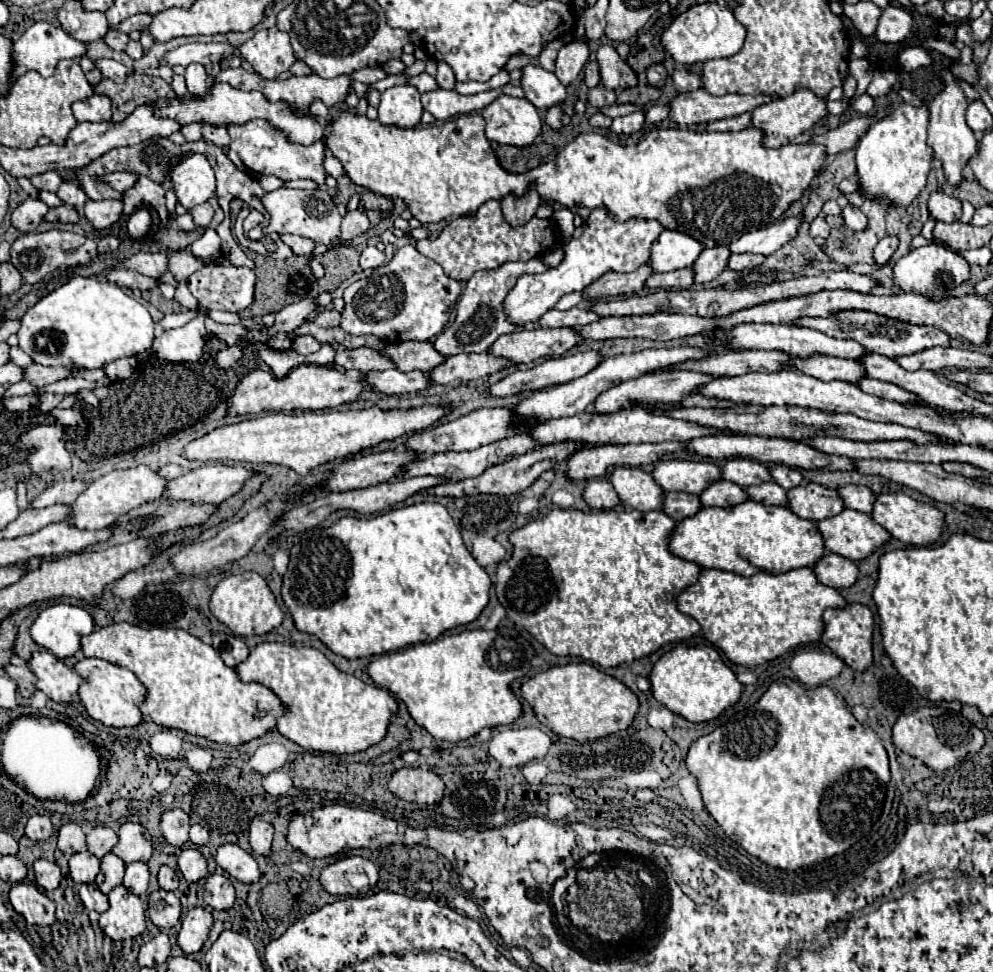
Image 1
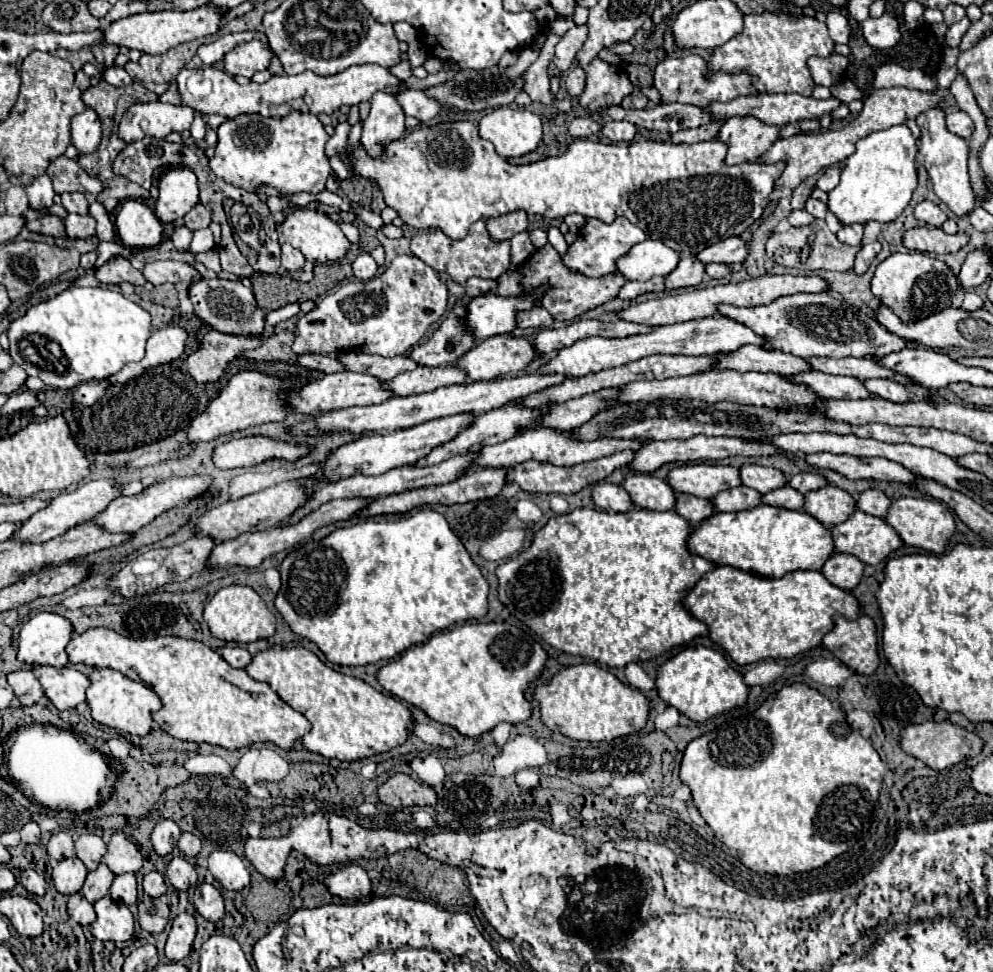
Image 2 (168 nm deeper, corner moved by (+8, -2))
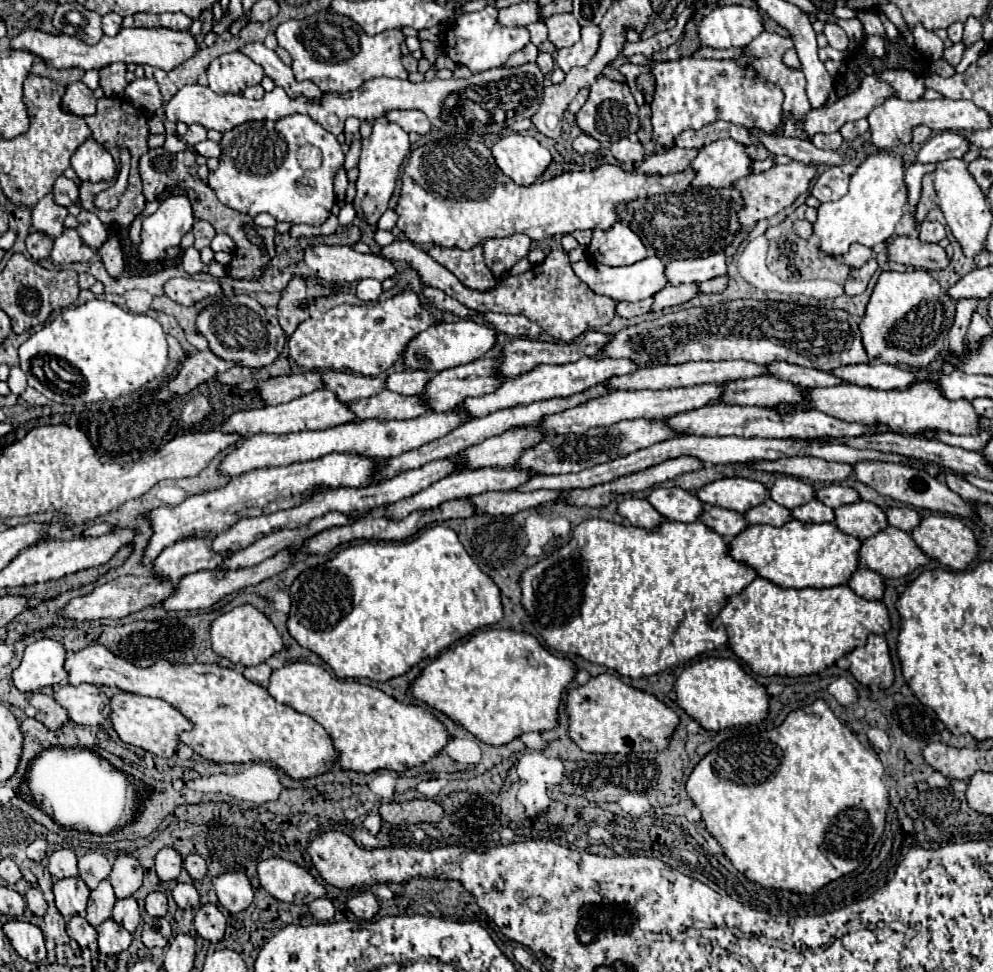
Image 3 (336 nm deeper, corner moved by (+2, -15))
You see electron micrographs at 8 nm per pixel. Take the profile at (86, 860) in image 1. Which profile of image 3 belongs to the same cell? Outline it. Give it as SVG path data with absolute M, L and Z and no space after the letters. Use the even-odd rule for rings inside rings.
M79 876L59 880L53 886L53 894L55 894L55 906L63 914L63 918L71 918L85 912L89 888Z

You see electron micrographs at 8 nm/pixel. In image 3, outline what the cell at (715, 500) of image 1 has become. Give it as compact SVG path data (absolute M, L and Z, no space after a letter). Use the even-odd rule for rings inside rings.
M771 498L765 500L763 504L751 508L749 512L745 512L745 516L747 516L749 524L771 524L771 526L783 526L793 518L789 508L777 504Z

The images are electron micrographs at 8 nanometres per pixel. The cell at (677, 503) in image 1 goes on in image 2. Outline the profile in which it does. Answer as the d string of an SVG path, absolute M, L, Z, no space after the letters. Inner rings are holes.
M677 493L675 497L675 511L693 527L701 525L701 521L705 521L707 517L711 517L713 505L707 499L699 499L693 495L685 495L685 493Z

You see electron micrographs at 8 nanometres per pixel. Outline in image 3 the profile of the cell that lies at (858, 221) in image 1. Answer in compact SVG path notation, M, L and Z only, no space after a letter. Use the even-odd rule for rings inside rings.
M853 244L851 248L849 248L849 252L841 258L849 268L861 268L867 260L871 260L873 258L873 250L871 248L867 248L867 246L863 246L863 244Z

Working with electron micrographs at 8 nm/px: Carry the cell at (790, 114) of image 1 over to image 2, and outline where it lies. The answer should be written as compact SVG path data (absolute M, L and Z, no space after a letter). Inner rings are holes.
M751 115L731 117L723 123L717 139L729 145L727 165L759 161L769 147L779 139L783 127L763 123Z

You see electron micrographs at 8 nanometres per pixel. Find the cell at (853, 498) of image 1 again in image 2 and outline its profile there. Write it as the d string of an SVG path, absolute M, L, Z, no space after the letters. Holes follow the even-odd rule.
M867 489L867 491L859 493L859 497L857 497L857 509L867 515L885 517L889 505L891 505L891 499L877 489Z

